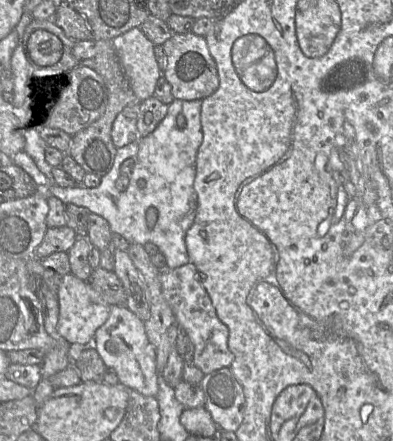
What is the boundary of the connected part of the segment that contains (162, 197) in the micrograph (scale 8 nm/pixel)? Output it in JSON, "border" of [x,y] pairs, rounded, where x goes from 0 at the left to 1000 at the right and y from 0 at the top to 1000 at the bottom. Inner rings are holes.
{"border":[[[145,170],[145,179],[99,179],[107,184],[127,184],[127,193],[137,193],[132,213],[97,213],[84,195],[84,215],[76,220],[76,240],[66,243],[74,268],[66,286],[53,299],[66,317],[61,340],[89,367],[97,383],[117,397],[127,410],[127,424],[112,429],[122,444],[150,449],[163,463],[188,463],[221,472],[232,483],[242,483],[270,497],[280,510],[288,531],[316,537],[331,553],[369,556],[372,551],[394,553],[422,585],[425,610],[445,610],[483,594],[476,571],[471,535],[476,524],[491,510],[501,478],[501,438],[494,426],[499,397],[499,363],[506,336],[517,320],[517,299],[511,283],[511,238],[514,227],[471,229],[443,224],[427,240],[427,254],[417,270],[402,281],[394,295],[372,311],[354,313],[316,333],[300,336],[282,385],[257,401],[254,420],[244,426],[221,426],[211,420],[196,420],[178,426],[158,426],[140,415],[132,397],[135,379],[115,363],[117,324],[102,308],[102,288],[109,286],[107,256],[109,249],[127,254],[127,224],[137,220],[148,181],[168,177],[168,170]],[[461,254],[473,268],[473,286],[461,293],[450,286],[448,268]],[[346,356],[346,370],[331,397],[328,420],[318,433],[300,433],[293,415],[305,399],[308,372],[326,358]]]}

